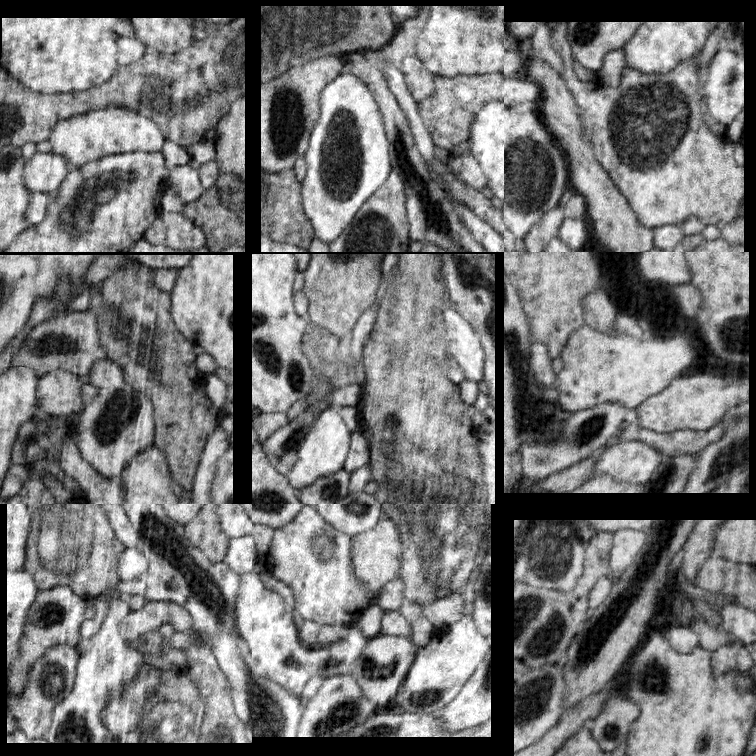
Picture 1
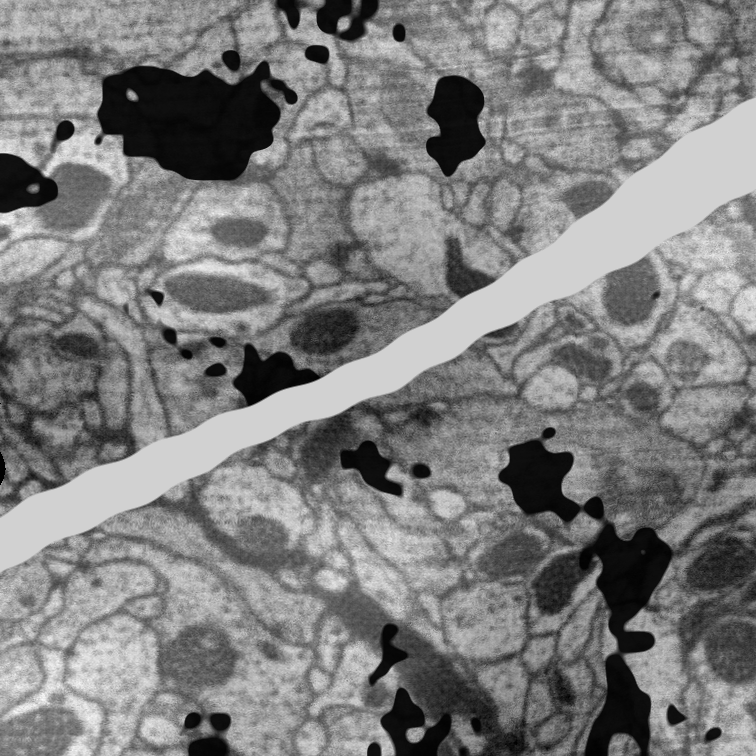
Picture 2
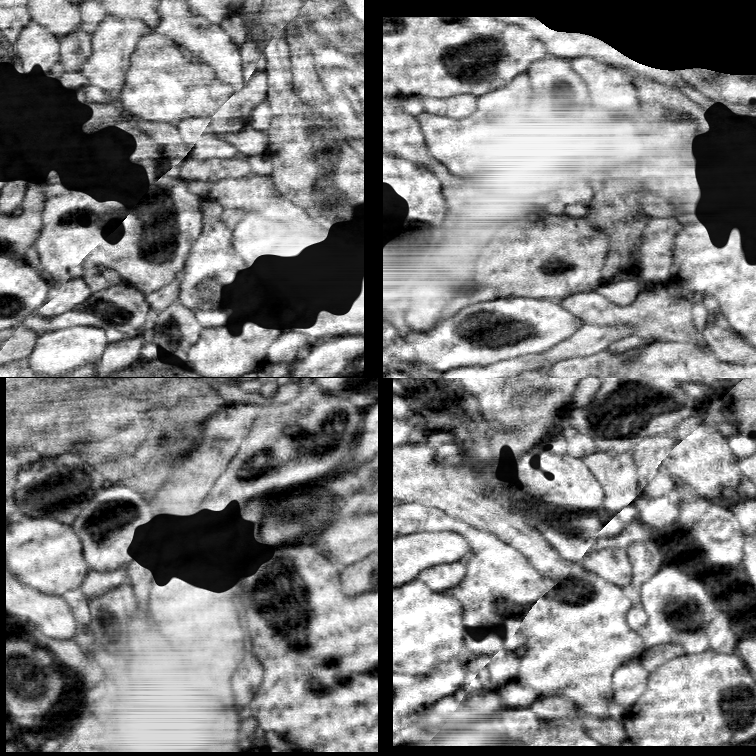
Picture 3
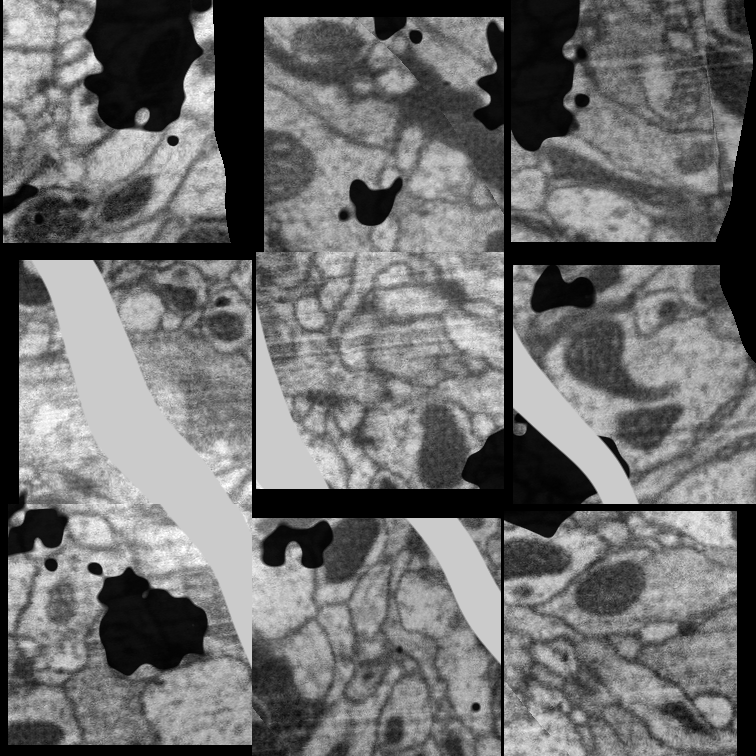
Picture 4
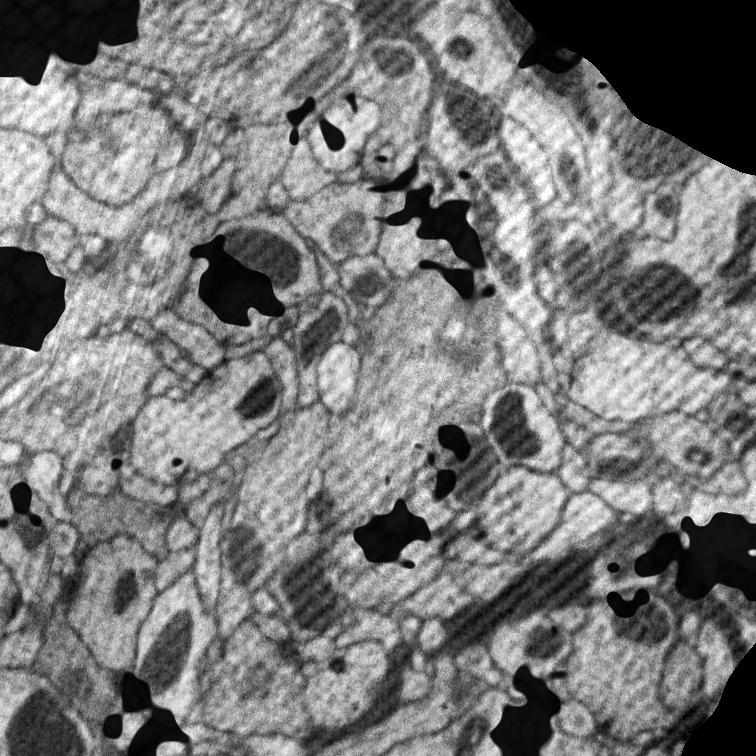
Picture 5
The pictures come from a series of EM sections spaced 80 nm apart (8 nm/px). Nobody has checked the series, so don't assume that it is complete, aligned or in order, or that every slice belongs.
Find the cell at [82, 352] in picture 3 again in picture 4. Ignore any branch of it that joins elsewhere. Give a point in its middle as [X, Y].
[143, 310]

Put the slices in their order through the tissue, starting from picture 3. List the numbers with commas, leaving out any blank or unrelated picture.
3, 5, 2, 4, 1

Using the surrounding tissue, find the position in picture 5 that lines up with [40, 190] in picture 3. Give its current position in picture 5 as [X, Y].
[167, 323]

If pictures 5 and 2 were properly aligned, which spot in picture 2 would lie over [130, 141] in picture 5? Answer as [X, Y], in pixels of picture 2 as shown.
[655, 53]

